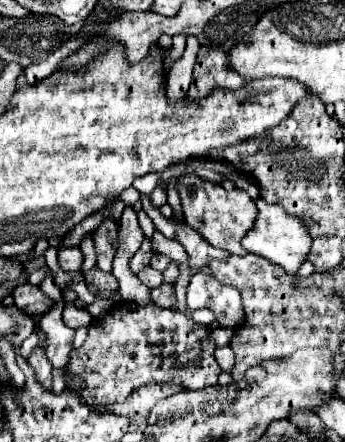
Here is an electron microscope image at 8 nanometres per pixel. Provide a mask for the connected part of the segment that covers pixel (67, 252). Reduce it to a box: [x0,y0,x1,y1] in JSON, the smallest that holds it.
[58,248,84,270]

